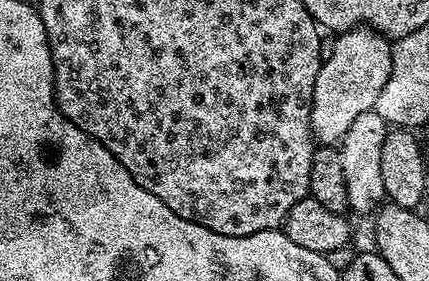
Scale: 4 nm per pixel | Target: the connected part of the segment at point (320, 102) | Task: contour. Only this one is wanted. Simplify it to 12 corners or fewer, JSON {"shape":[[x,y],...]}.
{"shape":[[363,27],[322,60],[310,128],[337,144],[392,71],[391,44]]}

